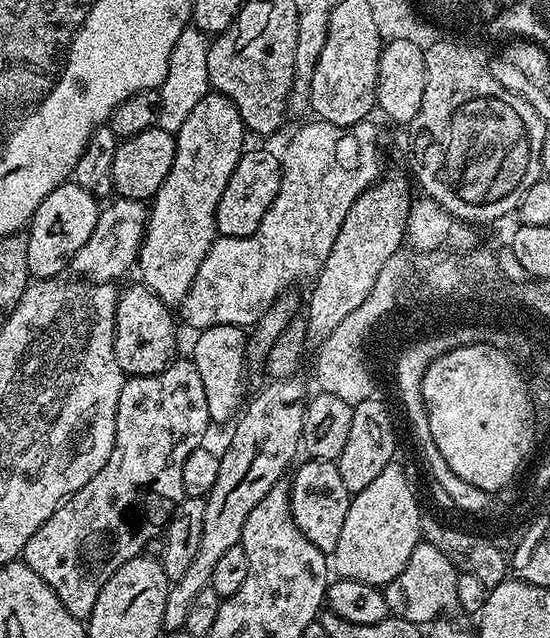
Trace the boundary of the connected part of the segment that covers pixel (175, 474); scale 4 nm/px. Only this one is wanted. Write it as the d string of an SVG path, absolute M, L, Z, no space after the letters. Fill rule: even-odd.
M180 357L168 364L165 371L153 375L134 375L125 378L116 410L116 436L110 457L82 489L68 496L60 508L36 530L34 537L26 541L22 562L66 605L74 618L86 621L98 601L98 593L118 573L126 561L136 558L145 550L152 538L159 536L168 526L177 505L186 498L182 485L182 465L194 449L205 442L204 434L210 428L206 409L206 389L202 389L202 377L187 358Z

